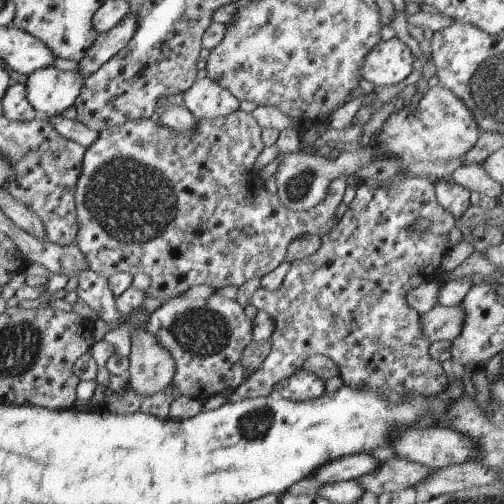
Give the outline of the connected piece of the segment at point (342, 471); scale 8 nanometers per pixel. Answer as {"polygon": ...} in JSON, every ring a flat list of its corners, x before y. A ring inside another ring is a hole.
{"polygon":[[367,453,351,454,351,456,335,458,331,462,327,460,327,464,311,472,309,478,313,478,322,485,333,481,355,481,355,478,363,474,375,472,379,466,380,462]]}

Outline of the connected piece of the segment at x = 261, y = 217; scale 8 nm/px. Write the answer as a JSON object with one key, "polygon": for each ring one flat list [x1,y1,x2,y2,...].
{"polygon":[[239,109,231,112,225,118,213,118,213,120,197,120,195,126,187,132,175,132,175,130,152,121,150,118,139,118,139,120,127,120,123,124,105,128,99,131,91,146,87,146,84,150,81,162,80,174,75,182,74,203,77,218,77,234,75,234,74,244,83,254,83,258,87,261,88,268,95,274,100,274,103,278,108,278,115,273,128,272,129,274,137,274,142,272,149,276,150,284,147,288,147,296,159,300,159,302,167,302,173,298,177,298,179,294,183,294,185,290,189,290,191,286,199,286,205,284,216,290,223,286,239,287,243,282,247,282,249,278,261,278,268,272,271,272,281,261,288,244,301,235,317,235,318,237,327,234,333,226,335,226,335,208,341,202,343,190,349,183,344,178,331,180,326,186,325,196,323,200,316,204,314,208,295,212,287,210,281,202,279,202,276,194,270,193,264,187,263,181,259,174,253,172,255,160,259,156,259,152,264,147,261,143,261,128,255,118,251,116,251,112,244,112]]}

